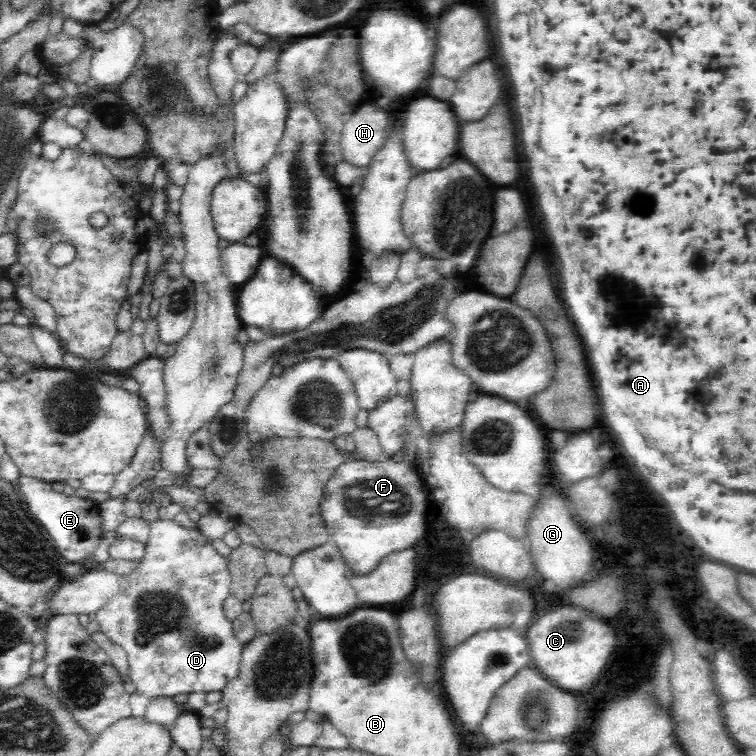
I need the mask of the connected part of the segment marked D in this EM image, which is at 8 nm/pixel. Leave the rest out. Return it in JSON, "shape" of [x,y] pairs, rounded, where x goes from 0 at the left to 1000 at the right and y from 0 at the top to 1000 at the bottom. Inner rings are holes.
{"shape":[[[208,687],[197,690],[197,710],[194,712],[192,734],[184,739],[180,751],[176,751],[165,761],[163,771],[157,775],[151,788],[132,806],[127,806],[124,820],[131,825],[131,833],[157,852],[168,866],[169,894],[173,897],[183,918],[189,918],[198,925],[217,921],[230,922],[233,918],[254,918],[254,915],[278,915],[296,910],[306,899],[310,899],[316,890],[319,877],[320,851],[311,843],[308,825],[300,819],[295,808],[296,794],[306,787],[306,765],[300,753],[298,735],[288,733],[278,722],[275,709],[266,701],[265,696],[246,698],[234,690],[222,687]]]}

